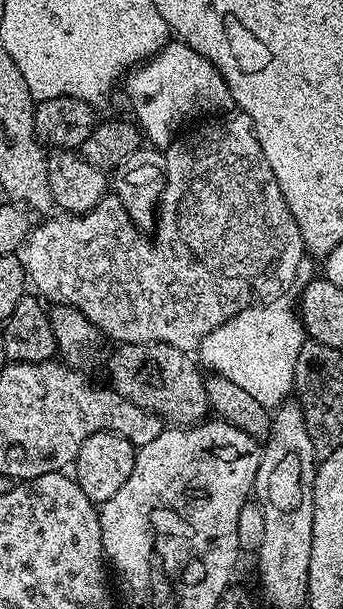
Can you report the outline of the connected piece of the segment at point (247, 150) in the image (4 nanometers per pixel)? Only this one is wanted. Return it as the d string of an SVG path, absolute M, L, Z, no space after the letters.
M227 114L222 118L211 118L200 123L192 132L184 131L176 136L174 142L165 150L167 158L167 181L163 196L159 199L157 213L157 227L154 229L156 244L147 240L139 240L140 229L135 227L121 198L108 194L93 206L93 210L78 214L59 214L56 220L47 220L43 225L32 227L21 252L24 268L27 269L27 279L32 285L40 288L48 301L58 302L60 305L75 308L91 324L99 329L104 337L112 336L119 344L157 344L167 343L169 346L184 350L198 349L199 343L207 337L217 326L221 326L229 318L233 318L242 308L254 305L256 302L266 302L272 298L279 298L290 284L296 283L295 275L299 263L305 259L305 249L301 230L289 210L289 202L285 202L285 194L281 194L281 186L273 174L273 166L265 158L265 150L261 150L261 142L257 142L257 134L253 122L242 114Z

